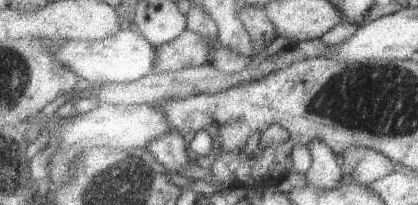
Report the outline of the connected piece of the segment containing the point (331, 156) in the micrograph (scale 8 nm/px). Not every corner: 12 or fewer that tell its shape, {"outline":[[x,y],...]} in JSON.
{"outline":[[311,142],[314,164],[307,174],[316,188],[342,186],[339,155],[328,142]]}

